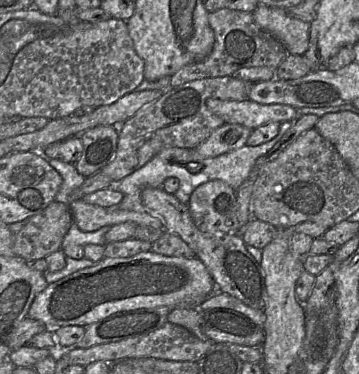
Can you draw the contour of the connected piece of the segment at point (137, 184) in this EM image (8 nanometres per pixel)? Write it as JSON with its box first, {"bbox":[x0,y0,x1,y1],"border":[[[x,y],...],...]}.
{"bbox":[116,121,292,209],"border":[[[292,121],[280,123],[278,134],[268,142],[257,146],[243,146],[239,149],[216,157],[204,158],[195,148],[167,147],[162,149],[151,160],[142,167],[138,168],[128,176],[124,177],[116,184],[116,188],[123,193],[123,201],[118,205],[122,209],[143,209],[141,208],[140,195],[145,187],[161,188],[163,182],[169,177],[175,177],[179,181],[179,187],[174,193],[175,197],[184,204],[187,204],[191,193],[199,185],[213,180],[221,180],[237,190],[240,185],[248,178],[256,160],[266,154],[291,128]]]}

